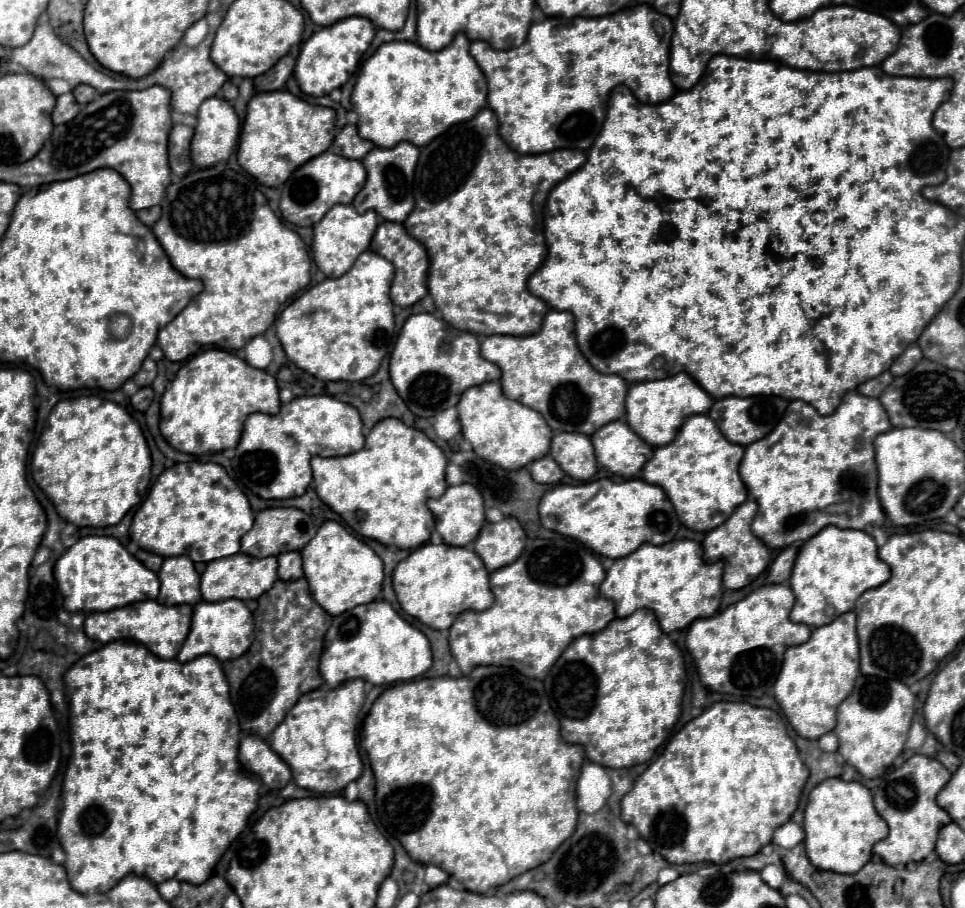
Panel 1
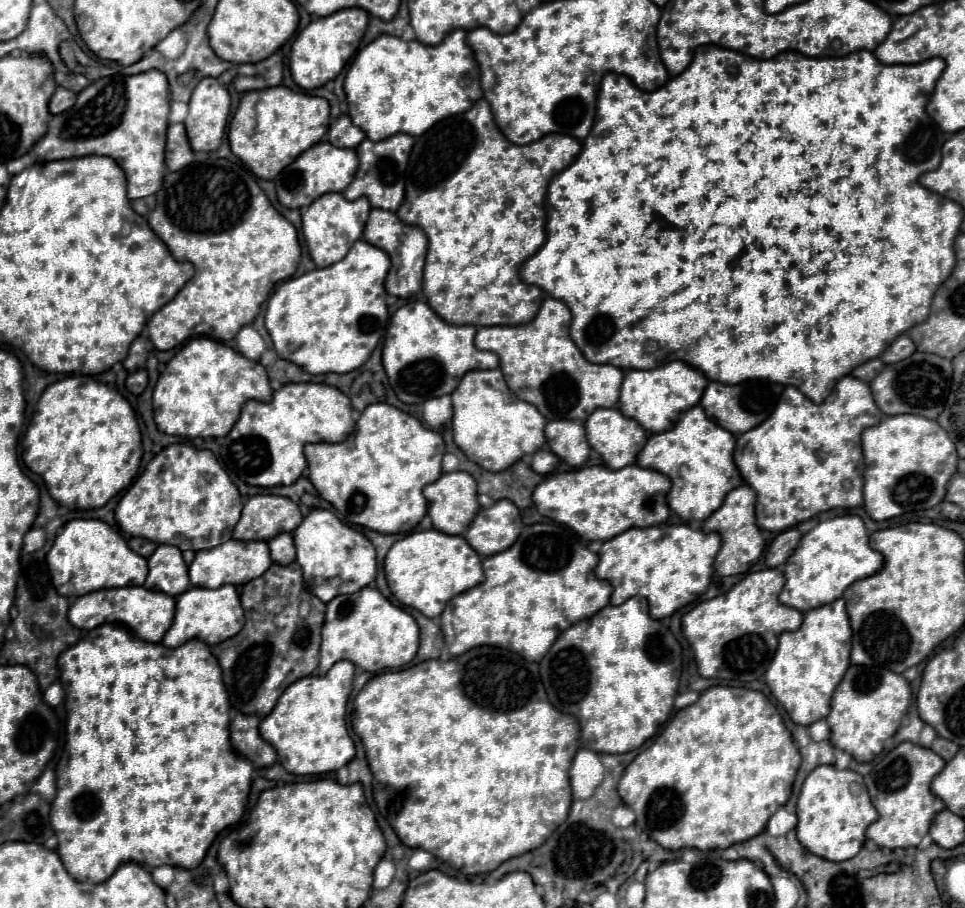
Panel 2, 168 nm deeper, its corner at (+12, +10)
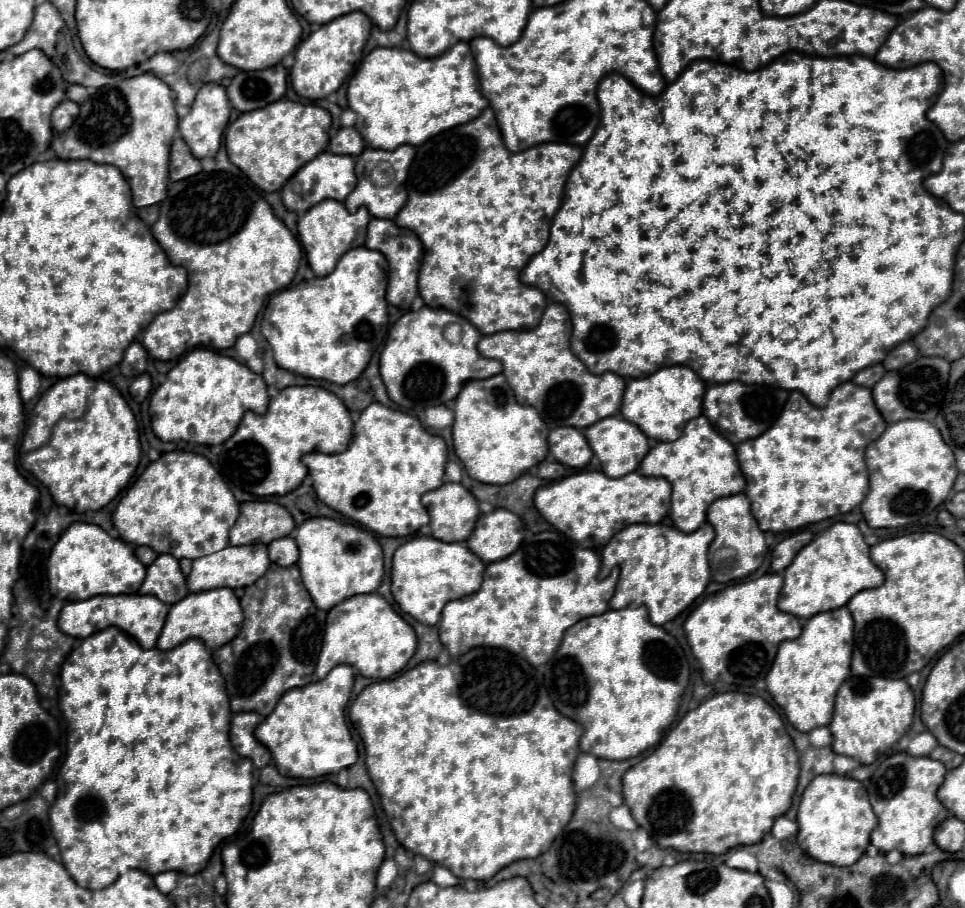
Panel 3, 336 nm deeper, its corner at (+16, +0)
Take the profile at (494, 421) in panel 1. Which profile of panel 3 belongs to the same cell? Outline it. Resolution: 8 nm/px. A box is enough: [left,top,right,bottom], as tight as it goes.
[452,375,548,485]

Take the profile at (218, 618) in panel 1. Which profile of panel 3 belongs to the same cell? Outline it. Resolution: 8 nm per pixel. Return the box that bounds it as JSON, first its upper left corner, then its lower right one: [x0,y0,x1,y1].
[156,587,244,651]

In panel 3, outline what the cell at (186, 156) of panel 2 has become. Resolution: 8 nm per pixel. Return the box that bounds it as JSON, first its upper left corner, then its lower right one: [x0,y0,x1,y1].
[170,133,202,181]

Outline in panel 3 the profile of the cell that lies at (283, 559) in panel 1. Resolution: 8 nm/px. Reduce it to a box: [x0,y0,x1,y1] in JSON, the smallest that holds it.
[268,537,298,567]

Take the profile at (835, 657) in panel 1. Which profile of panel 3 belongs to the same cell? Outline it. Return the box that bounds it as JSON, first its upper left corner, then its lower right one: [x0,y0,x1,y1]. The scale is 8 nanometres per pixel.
[766,607,854,733]

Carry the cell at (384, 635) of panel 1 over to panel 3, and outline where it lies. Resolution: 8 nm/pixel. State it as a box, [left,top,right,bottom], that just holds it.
[316,595,414,679]

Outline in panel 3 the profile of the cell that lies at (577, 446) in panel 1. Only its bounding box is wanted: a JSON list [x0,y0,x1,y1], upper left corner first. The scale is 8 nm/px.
[548,427,592,469]

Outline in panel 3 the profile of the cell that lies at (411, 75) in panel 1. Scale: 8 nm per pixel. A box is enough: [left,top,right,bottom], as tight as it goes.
[346,41,488,151]

